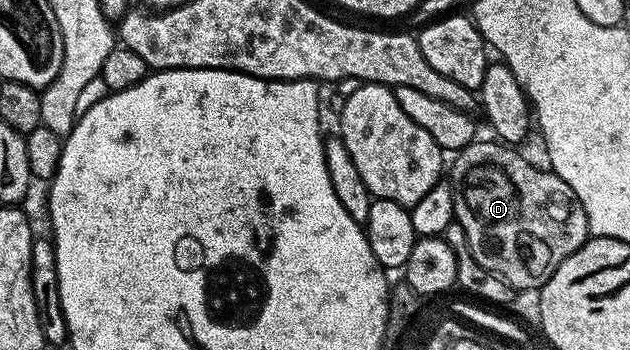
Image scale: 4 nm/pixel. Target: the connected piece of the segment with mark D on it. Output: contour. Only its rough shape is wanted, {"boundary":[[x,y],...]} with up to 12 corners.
{"boundary":[[517,147],[453,153],[472,258],[541,289],[590,236],[584,206]]}

